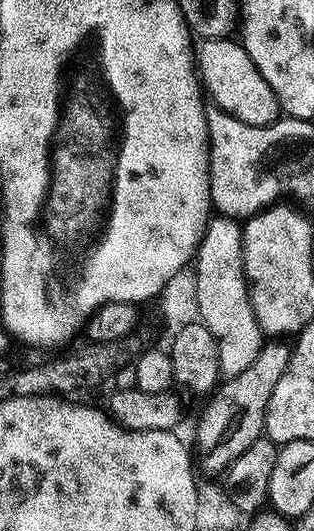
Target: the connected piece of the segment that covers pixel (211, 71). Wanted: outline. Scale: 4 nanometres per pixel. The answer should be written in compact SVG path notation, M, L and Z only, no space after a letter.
M233 38L207 39L201 45L196 51L196 70L205 94L214 98L213 106L253 127L268 127L278 122L280 108L276 97L241 42Z

